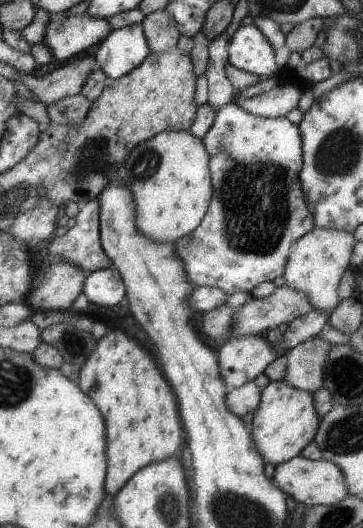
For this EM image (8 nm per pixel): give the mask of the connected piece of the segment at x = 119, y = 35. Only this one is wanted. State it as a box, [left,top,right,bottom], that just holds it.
[94,23,150,79]

